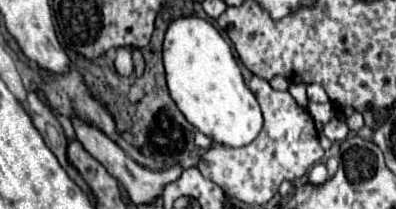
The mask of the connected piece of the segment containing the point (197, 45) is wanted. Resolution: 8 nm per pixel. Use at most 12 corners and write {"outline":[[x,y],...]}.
{"outline":[[200,17],[166,29],[184,117],[216,143],[262,129],[230,45]]}

